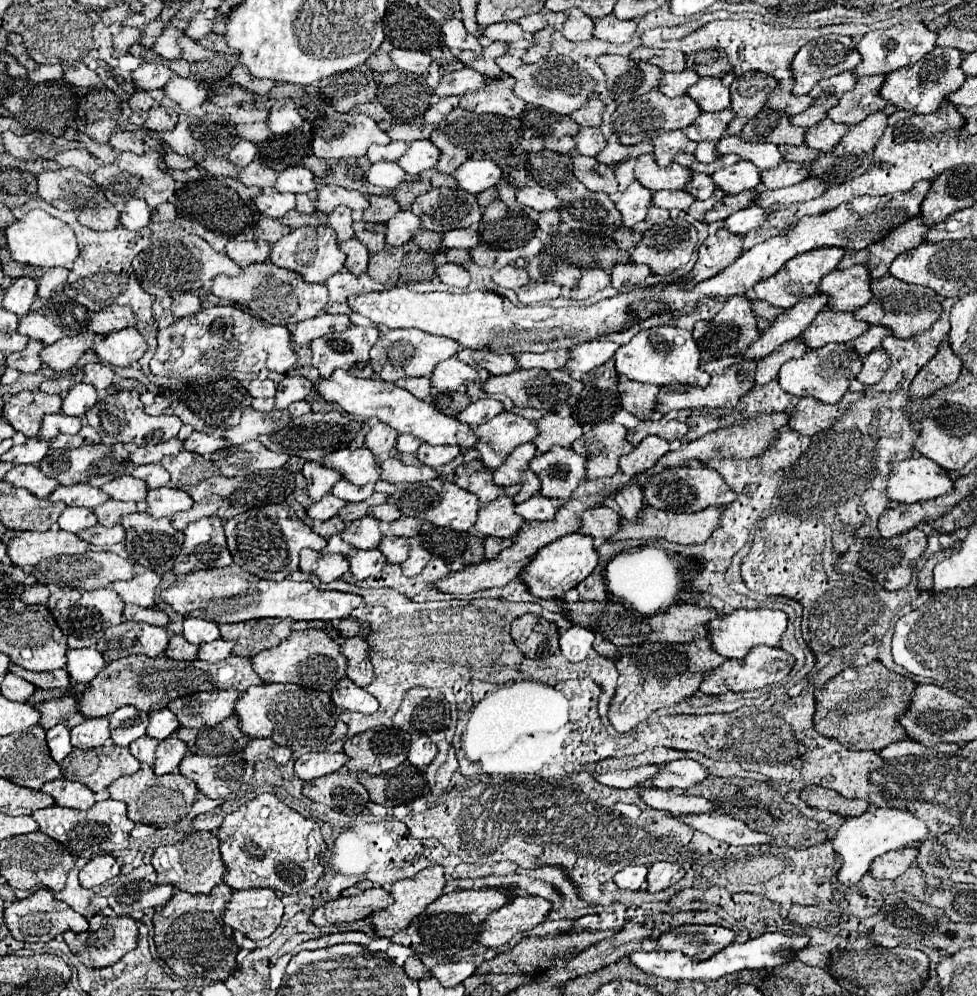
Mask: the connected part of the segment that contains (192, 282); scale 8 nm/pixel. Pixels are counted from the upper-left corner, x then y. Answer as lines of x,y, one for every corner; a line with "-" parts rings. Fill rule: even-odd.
194,234
184,236
180,240
164,240
164,242
150,244
132,260
132,268
140,286
148,294
158,296
158,298
182,294
182,292
196,294
200,288
210,286
212,278
218,274
226,274
226,276
240,274
240,266
236,262
232,262
226,254
212,250
212,246
206,240

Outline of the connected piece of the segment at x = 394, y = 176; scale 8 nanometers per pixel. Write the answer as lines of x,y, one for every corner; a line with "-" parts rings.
376,162
368,170
368,182
380,188
394,190
404,180
404,170
396,162

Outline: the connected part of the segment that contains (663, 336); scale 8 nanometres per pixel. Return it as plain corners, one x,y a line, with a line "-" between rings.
654,326
640,330
628,344
620,346
614,354
614,364
618,374
624,374
636,382
646,384
708,384
708,374
700,370
700,350
696,348
692,334
676,326

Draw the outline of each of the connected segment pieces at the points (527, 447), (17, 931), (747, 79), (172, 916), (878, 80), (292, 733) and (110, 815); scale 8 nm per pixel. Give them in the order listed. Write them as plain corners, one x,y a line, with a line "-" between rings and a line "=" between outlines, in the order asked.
532,442
520,444
516,450
512,450
512,454
508,454
508,458
502,462
502,466
498,466
494,470
496,486
500,486
500,488
512,486
512,484
522,486
522,490
514,496
516,504
538,494
540,480
536,480
536,474
528,468
528,462
534,458
534,454
536,454
536,446
532,446
=
40,888
36,892
32,892
28,898
24,900
14,900
6,912
4,912
4,924
10,930
10,934
16,940
22,942
50,942
52,938
56,938
58,934
64,934
66,930
72,932
86,932
88,930
88,922
84,916
80,916
78,912
74,912
68,904
64,904
62,900
56,900
52,896
50,890
=
748,72
730,84
734,120
728,124
728,134
738,134
744,124
764,108
768,94
774,90
776,80
762,72
=
218,884
210,894
174,892
168,904
154,914
154,942
160,958
176,976
206,976
210,980
226,980
236,968
238,946
232,938
232,928
222,922
222,912
232,898
226,884
=
862,76
856,80
856,86
848,90
836,106
828,110
828,118
838,124
854,126
862,122
866,116
882,110
886,106
884,98
880,98
880,86
884,84
884,76
=
260,684
240,694
234,706
240,730
250,738
272,738
278,746
312,746
332,744
346,734
338,708
326,692
316,692
296,684
=
104,800
104,802
96,802
92,808
80,812
80,810
70,810
70,808
60,808
60,806
52,806
52,808
42,808
36,810
36,814
32,814
32,818
38,822
40,832
44,832
46,836
58,840
60,844
64,844
70,854
78,856
98,856
98,854
110,854
110,852
118,852
128,848
128,840
130,840
130,830
134,828
132,822
128,822
126,816
126,804
118,802
118,800

